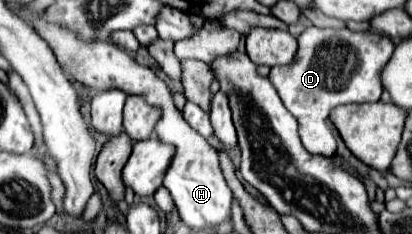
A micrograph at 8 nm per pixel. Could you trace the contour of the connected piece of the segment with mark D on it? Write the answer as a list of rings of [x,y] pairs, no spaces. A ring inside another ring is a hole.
[[[309,27],[301,33],[299,37],[299,49],[291,65],[277,65],[271,67],[269,79],[273,81],[283,105],[289,105],[289,113],[299,121],[299,137],[303,147],[313,153],[313,155],[325,155],[331,157],[335,155],[337,143],[333,135],[333,127],[329,121],[329,113],[337,105],[345,103],[367,103],[367,101],[379,101],[383,93],[383,83],[381,83],[381,71],[387,65],[389,57],[393,55],[395,45],[391,43],[389,37],[383,35],[371,35],[371,33],[353,33],[349,29],[319,29],[319,27]]]

